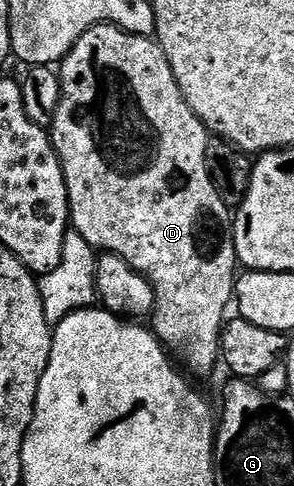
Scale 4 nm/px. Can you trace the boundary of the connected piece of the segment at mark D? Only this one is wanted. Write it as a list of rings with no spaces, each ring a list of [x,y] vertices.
[[[108,24],[93,26],[77,41],[75,48],[71,48],[69,55],[59,63],[59,73],[61,99],[59,100],[59,112],[55,112],[55,120],[51,127],[51,137],[53,146],[57,149],[67,184],[72,229],[77,230],[79,236],[83,236],[83,240],[87,240],[87,244],[91,244],[94,250],[114,254],[127,260],[127,264],[131,264],[131,268],[135,268],[135,272],[139,272],[153,285],[157,301],[151,315],[153,334],[180,365],[182,362],[191,373],[205,378],[216,366],[219,366],[221,328],[225,325],[227,315],[230,313],[228,310],[231,310],[231,303],[235,298],[235,279],[239,274],[239,263],[233,243],[231,210],[219,196],[219,192],[215,192],[215,184],[210,180],[207,172],[210,131],[206,130],[197,113],[187,104],[187,100],[175,80],[175,72],[171,72],[171,64],[167,64],[167,56],[163,52],[160,42],[152,37],[144,34],[128,34],[126,30]]]

